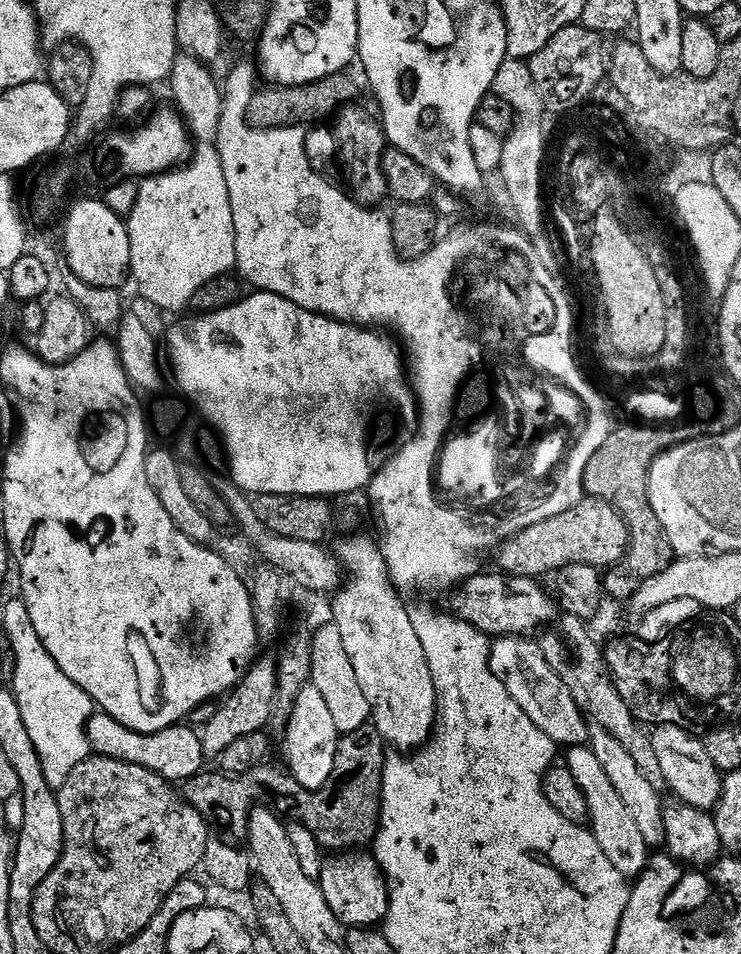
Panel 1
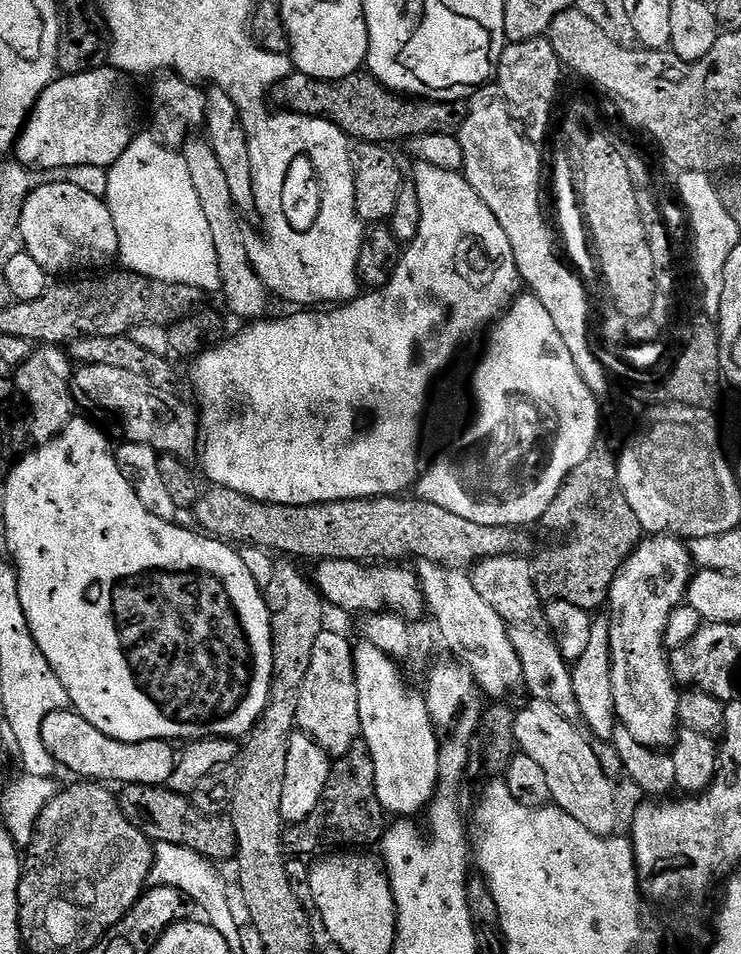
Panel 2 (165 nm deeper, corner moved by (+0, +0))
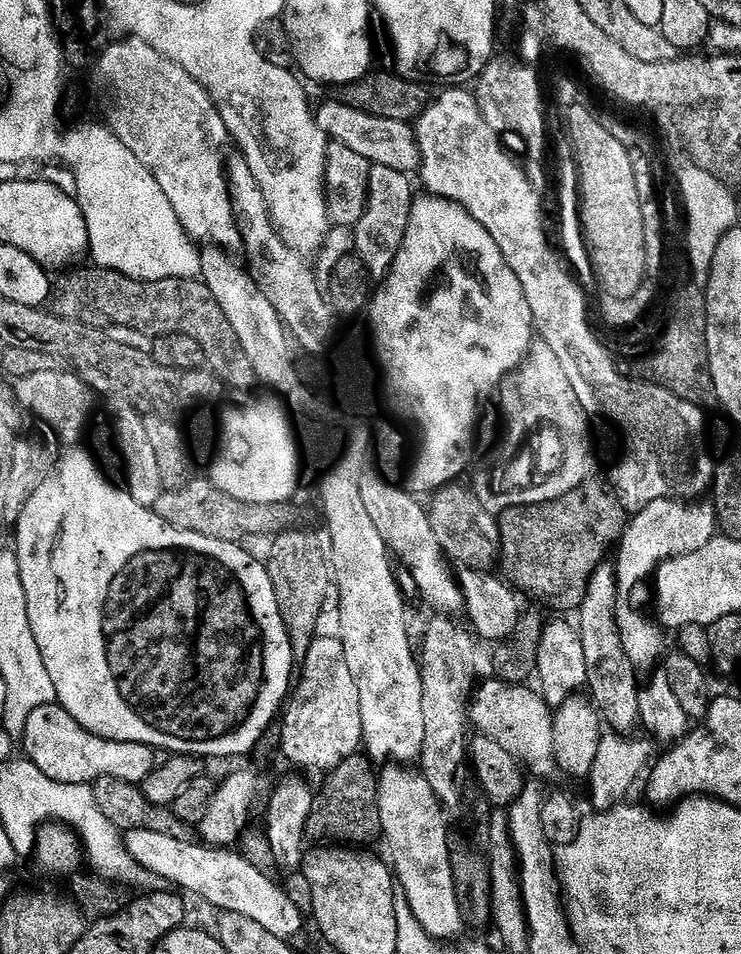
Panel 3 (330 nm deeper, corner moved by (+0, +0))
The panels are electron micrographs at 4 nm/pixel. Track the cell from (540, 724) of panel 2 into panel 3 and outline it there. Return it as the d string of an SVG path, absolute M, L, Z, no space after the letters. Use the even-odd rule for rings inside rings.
M497 678L485 679L470 700L470 724L479 735L498 742L498 746L516 757L525 769L551 769L554 764L554 714L539 691L532 689L531 692L528 688L513 686Z

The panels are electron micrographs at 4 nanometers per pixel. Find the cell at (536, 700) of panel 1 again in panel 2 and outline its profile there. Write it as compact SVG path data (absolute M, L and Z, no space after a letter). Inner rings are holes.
M419 560L415 563L414 571L419 578L420 588L424 591L424 603L434 617L435 627L438 629L438 636L441 641L448 643L448 648L452 652L460 652L459 659L467 665L475 680L475 687L493 701L503 701L517 687L523 685L524 675L522 674L522 662L518 662L518 654L508 637L509 627L504 619L493 610L487 602L478 595L478 590L474 590L471 577L461 569L442 567L441 564L432 563L429 560Z

